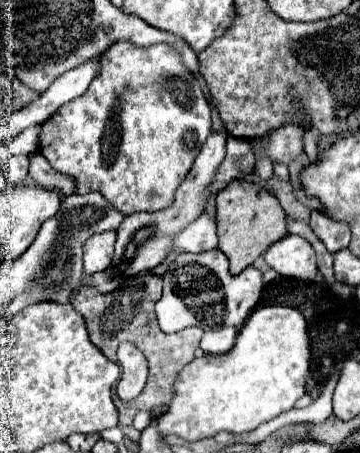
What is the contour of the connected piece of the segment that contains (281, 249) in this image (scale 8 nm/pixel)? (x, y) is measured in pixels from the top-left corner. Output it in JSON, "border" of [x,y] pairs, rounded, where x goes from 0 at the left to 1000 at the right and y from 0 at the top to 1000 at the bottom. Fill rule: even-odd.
{"border":[[[797,517],[792,525],[781,525],[758,543],[747,543],[747,552],[731,561],[731,570],[781,609],[869,618],[881,605],[875,552],[842,521]]]}

